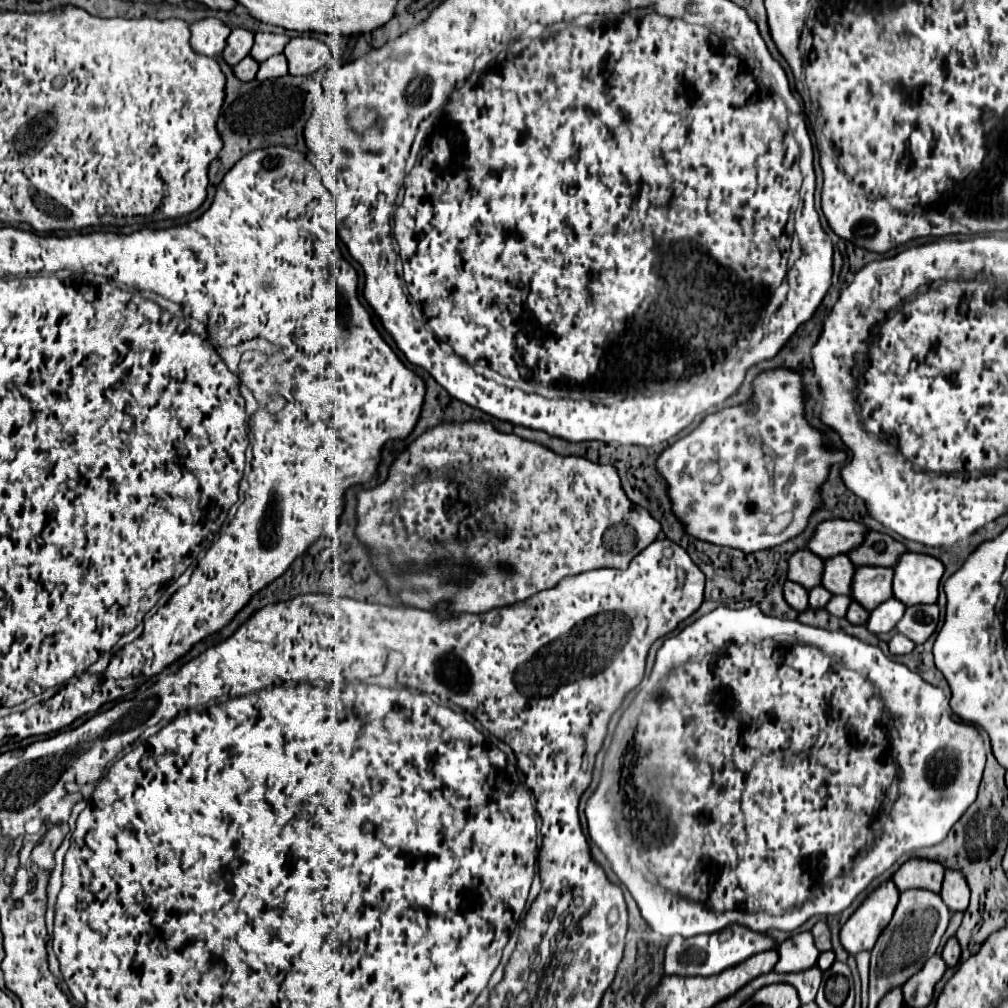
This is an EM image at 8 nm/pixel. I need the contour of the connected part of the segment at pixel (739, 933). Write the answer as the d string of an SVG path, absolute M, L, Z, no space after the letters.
M732 924L730 928L724 928L714 934L698 934L694 938L682 938L672 936L666 946L666 958L664 958L664 974L666 976L714 976L720 974L726 968L732 968L750 956L774 948L774 942L760 932L750 932L750 928Z

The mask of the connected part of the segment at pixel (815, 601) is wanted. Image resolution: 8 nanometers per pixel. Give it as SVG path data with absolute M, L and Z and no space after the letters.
M814 586L810 590L810 608L824 608L826 602L830 600L830 592L824 586Z

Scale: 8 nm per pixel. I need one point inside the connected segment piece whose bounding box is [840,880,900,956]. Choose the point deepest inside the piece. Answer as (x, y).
(860, 933)

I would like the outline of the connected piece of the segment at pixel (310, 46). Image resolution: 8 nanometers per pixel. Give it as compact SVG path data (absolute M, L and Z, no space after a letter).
M296 36L284 48L288 58L288 72L292 76L312 74L330 60L330 48L326 42L314 36Z

